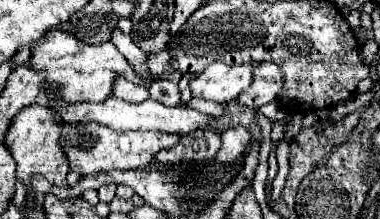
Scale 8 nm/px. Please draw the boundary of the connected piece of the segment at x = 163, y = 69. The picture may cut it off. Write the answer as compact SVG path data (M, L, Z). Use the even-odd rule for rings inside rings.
M164 48L162 52L148 54L146 62L148 62L148 68L152 72L152 78L166 78L166 80L178 82L182 76L180 72L174 72L174 68L170 68L170 50L168 48Z

